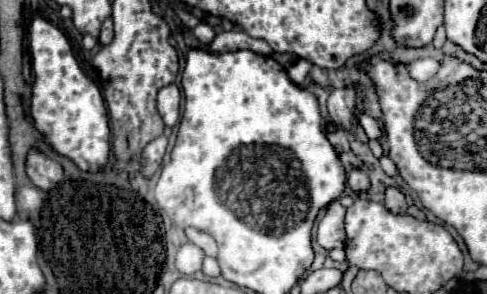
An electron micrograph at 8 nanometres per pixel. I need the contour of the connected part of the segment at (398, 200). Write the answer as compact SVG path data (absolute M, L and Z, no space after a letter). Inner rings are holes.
M388 188L386 190L386 196L384 196L384 204L390 212L394 214L406 214L406 198L404 194L398 190L398 188Z

